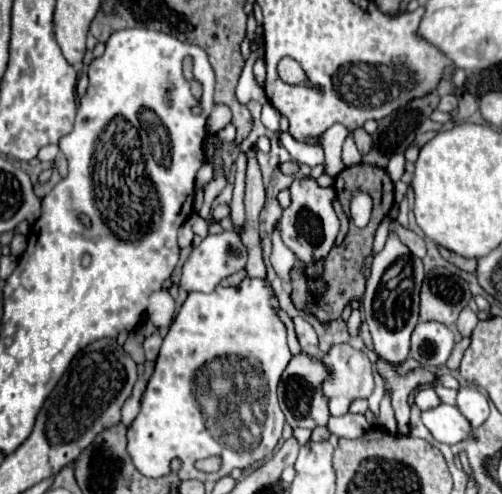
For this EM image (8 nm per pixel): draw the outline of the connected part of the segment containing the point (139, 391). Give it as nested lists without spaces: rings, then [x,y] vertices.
[[[140,378],[136,384],[134,384],[134,390],[132,390],[132,394],[130,394],[130,398],[124,402],[124,406],[122,406],[122,422],[128,426],[134,418],[136,418],[136,414],[140,412],[140,398],[142,398],[142,394],[144,394],[144,388],[146,388],[146,380],[144,378]]]

